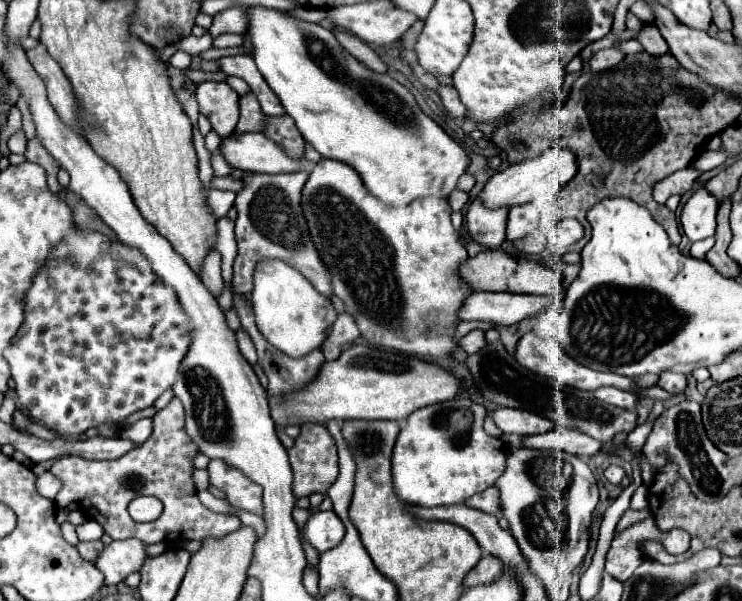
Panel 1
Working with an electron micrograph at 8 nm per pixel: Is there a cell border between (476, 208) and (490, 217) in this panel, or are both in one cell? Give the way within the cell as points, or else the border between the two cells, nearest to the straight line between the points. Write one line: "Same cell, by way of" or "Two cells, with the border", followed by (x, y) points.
Same cell, by way of (482, 216)

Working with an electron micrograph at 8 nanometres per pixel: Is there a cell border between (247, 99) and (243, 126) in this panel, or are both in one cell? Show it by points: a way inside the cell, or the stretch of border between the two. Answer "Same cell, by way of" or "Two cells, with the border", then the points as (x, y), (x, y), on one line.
Same cell, by way of (246, 113)

